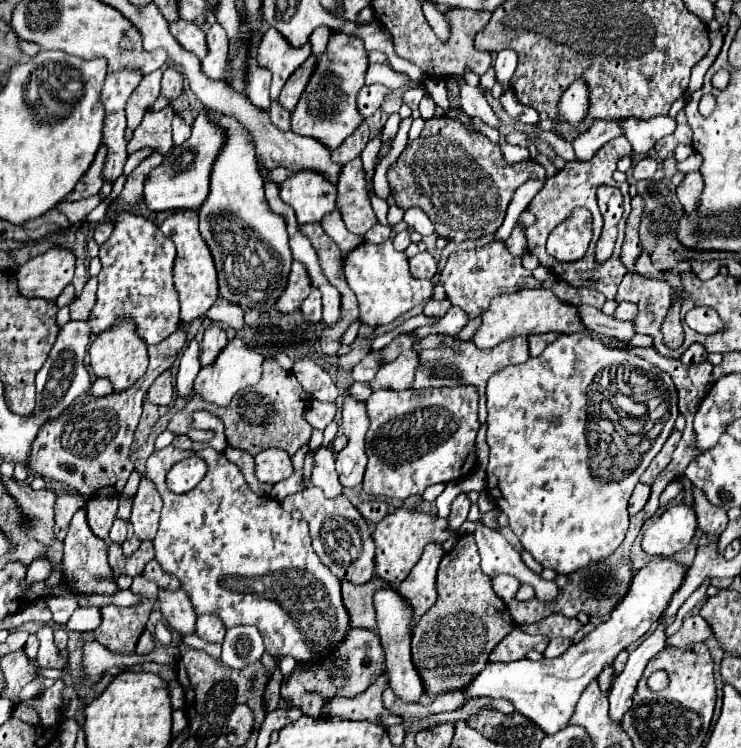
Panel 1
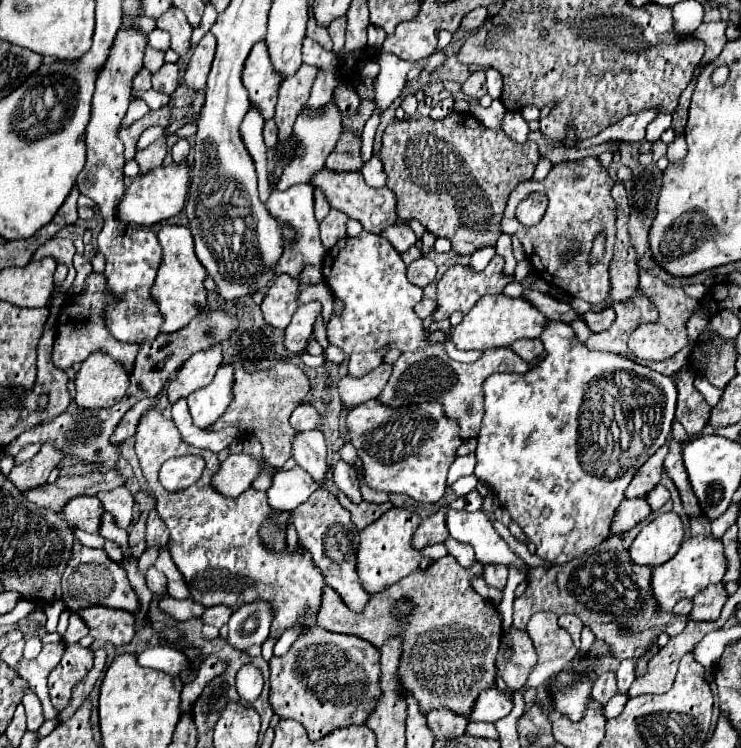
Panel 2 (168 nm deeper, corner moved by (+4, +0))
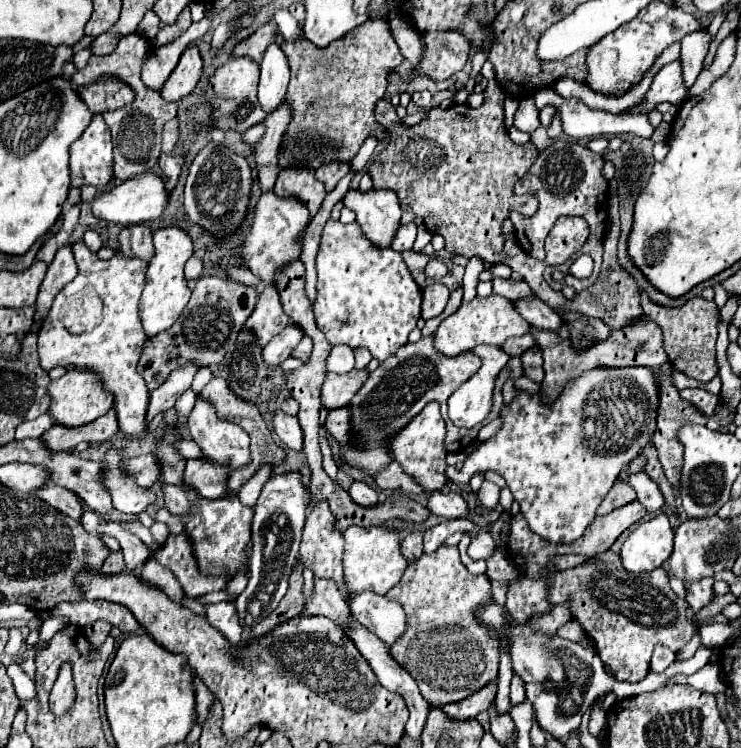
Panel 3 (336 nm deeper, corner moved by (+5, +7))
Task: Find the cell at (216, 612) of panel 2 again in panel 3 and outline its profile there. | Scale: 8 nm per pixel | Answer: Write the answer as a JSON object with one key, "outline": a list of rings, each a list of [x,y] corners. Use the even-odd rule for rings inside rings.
{"outline":[[[239,572],[235,578],[231,578],[231,580],[227,582],[225,592],[227,592],[231,598],[235,598],[235,596],[239,596],[239,594],[243,592],[245,586],[247,586],[247,576],[245,576],[245,572]]]}

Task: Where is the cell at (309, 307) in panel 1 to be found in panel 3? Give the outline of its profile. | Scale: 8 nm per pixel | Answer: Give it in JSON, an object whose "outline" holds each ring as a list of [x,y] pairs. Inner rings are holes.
{"outline":[[[289,324],[281,334],[277,334],[265,348],[263,348],[263,360],[271,366],[283,364],[283,360],[293,352],[293,348],[301,342],[303,330],[297,324]]]}

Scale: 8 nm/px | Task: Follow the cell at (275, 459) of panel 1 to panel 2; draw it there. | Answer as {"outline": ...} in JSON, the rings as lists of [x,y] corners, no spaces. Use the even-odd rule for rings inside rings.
{"outline":[[[244,453],[228,455],[210,479],[210,485],[224,497],[238,497],[240,493],[250,489],[254,477],[260,471],[272,471],[272,467],[264,459],[254,459]]]}

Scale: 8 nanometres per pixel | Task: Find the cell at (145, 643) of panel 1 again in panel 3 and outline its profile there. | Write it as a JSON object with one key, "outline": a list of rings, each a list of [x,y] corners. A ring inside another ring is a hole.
{"outline":[[[85,510],[85,514],[83,514],[83,518],[81,518],[81,524],[85,526],[85,530],[89,530],[91,534],[95,534],[99,528],[97,526],[105,526],[107,522],[99,516],[99,514],[95,514],[93,510]]]}

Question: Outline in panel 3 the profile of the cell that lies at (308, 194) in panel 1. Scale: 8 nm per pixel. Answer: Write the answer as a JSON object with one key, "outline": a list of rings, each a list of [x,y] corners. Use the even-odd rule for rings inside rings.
{"outline":[[[273,190],[265,192],[255,206],[255,222],[253,222],[251,232],[245,236],[245,244],[241,252],[249,270],[255,276],[259,276],[265,284],[273,282],[277,272],[281,272],[293,260],[299,260],[301,250],[303,250],[301,240],[309,222],[311,222],[309,210],[297,196],[281,198]]]}

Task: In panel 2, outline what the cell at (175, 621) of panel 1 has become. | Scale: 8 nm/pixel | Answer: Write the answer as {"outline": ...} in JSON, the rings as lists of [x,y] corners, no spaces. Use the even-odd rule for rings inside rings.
{"outline":[[[154,565],[146,571],[146,585],[152,589],[152,593],[164,593],[166,591],[166,577],[162,577],[162,573],[158,573],[158,569],[154,569]]]}

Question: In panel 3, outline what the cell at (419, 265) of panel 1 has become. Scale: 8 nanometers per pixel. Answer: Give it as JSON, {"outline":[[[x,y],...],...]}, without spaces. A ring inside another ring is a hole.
{"outline":[[[433,258],[427,266],[425,266],[425,276],[429,278],[429,280],[441,280],[443,276],[447,274],[447,266],[445,266],[445,262],[443,260],[439,260],[439,258]]]}

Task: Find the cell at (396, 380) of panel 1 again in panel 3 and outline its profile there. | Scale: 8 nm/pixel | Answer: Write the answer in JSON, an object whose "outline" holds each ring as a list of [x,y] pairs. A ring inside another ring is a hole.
{"outline":[[[357,368],[347,374],[329,372],[321,388],[321,404],[329,410],[347,406],[367,378],[369,378],[369,370],[357,370]]]}

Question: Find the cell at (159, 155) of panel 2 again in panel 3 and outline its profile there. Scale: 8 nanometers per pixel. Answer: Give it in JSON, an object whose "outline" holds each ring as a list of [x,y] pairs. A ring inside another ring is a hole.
{"outline":[[[173,118],[163,128],[161,152],[171,152],[175,148],[175,144],[177,144],[177,138],[179,138],[179,122],[177,122],[177,118]]]}

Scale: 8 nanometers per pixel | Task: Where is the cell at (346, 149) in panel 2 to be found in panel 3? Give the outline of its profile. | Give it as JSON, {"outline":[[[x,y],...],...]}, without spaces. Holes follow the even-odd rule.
{"outline":[[[331,160],[331,162],[323,164],[323,166],[319,166],[315,174],[317,174],[317,180],[321,180],[321,182],[325,184],[327,192],[331,192],[331,190],[337,186],[337,182],[339,182],[347,172],[349,172],[349,162]]]}

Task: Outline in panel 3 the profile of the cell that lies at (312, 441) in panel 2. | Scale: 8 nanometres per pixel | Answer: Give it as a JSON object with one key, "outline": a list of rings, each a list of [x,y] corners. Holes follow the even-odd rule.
{"outline":[[[275,410],[273,416],[273,428],[281,442],[293,450],[293,452],[303,452],[303,430],[299,426],[299,420],[293,416],[283,414],[281,410]]]}

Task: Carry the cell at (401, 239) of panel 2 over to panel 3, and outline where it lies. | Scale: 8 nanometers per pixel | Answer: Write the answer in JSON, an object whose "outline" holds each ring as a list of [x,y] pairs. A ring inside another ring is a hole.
{"outline":[[[411,222],[411,224],[403,224],[403,226],[399,226],[397,234],[393,236],[391,248],[397,250],[397,252],[411,250],[411,248],[413,248],[413,242],[415,242],[415,234],[417,234],[417,226],[415,226],[413,222]]]}

